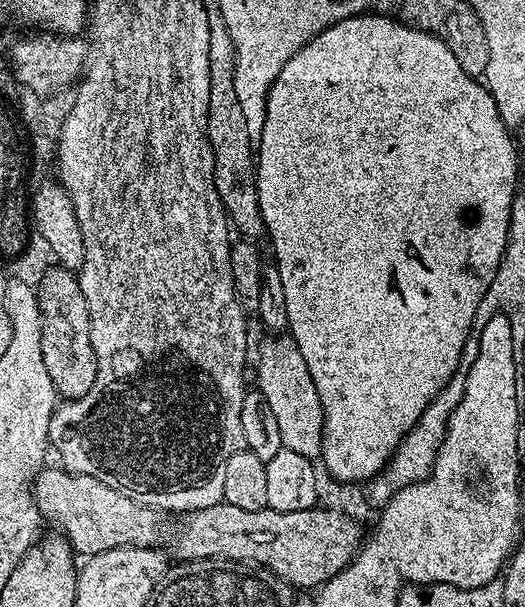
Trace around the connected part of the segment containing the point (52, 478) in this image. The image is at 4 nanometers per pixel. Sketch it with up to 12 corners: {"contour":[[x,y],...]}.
{"contour":[[44,468],[35,503],[79,556],[154,547],[159,518],[93,476]]}

